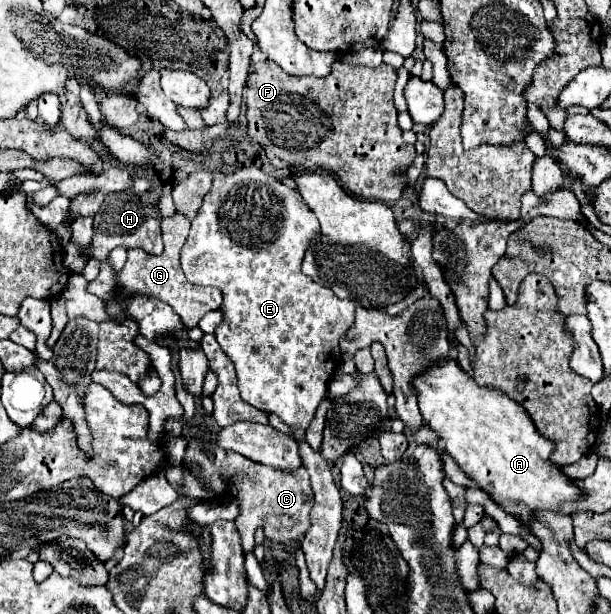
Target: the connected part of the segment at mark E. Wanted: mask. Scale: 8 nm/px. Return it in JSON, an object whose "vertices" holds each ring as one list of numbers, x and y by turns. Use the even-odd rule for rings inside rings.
{"vertices":[[255,167,239,169,233,175,215,175,213,187,205,195,205,201,197,211,189,237,181,249,181,269,189,283,215,285,223,291,221,309,225,317,215,329,215,337,235,365,241,397,265,413,279,415,293,429,293,437,299,441,301,459,311,475,311,487,315,493,311,527,301,541,301,549,305,553,311,579,321,591,325,585,327,567,331,563,333,545,343,523,343,499,339,487,333,481,329,463,307,445,305,431,325,397,323,393,329,391,329,381,337,371,337,363,341,363,339,341,355,323,357,303,353,299,339,299,329,287,319,285,311,277,303,275,301,261,309,245,317,243,319,239,321,229,317,217,309,207,305,207,305,201,295,187,287,187,273,175,267,175]]}

